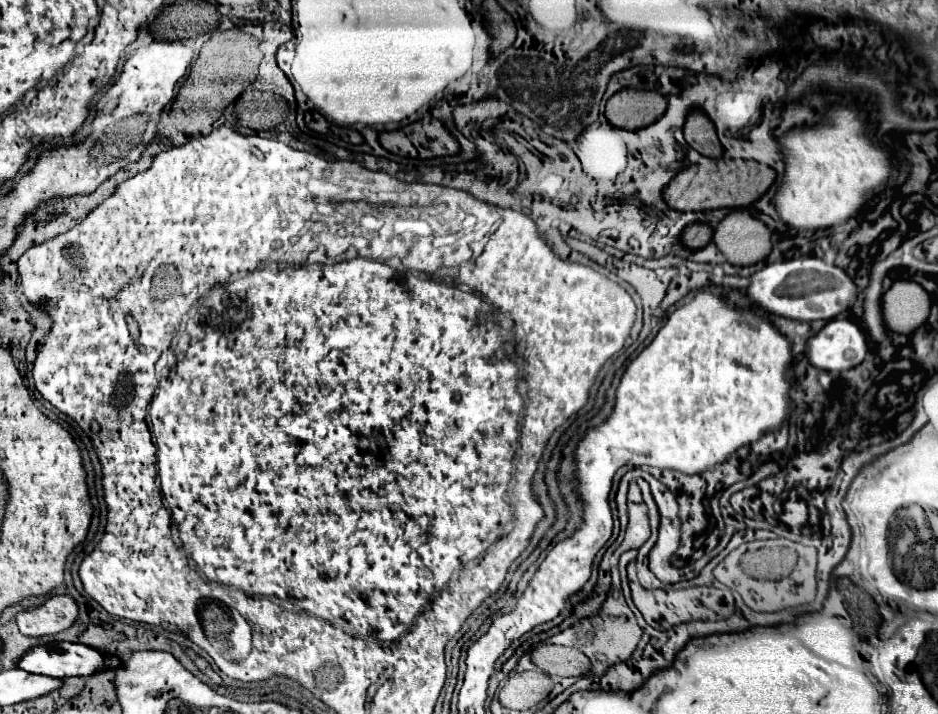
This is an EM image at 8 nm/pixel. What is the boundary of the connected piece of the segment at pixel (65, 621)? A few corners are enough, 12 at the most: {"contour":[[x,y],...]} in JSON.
{"contour":[[49,596],[19,612],[25,636],[67,630],[77,618],[71,596]]}

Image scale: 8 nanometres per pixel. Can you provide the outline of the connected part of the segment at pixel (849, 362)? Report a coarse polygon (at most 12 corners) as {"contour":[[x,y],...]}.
{"contour":[[833,318],[807,340],[813,368],[841,372],[869,354],[863,328]]}

